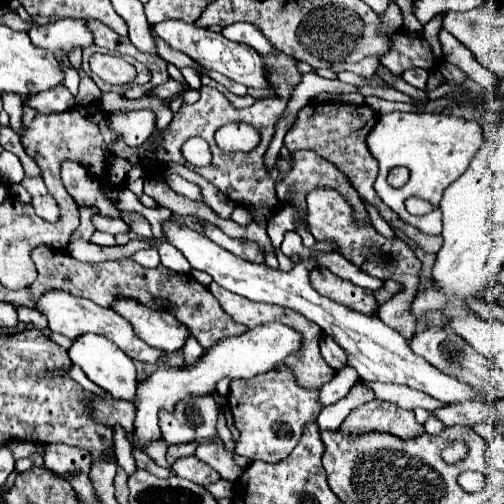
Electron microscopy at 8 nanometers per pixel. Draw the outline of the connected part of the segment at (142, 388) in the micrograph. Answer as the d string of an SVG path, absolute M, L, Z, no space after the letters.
M263 323L241 335L219 339L215 345L205 349L205 353L191 365L157 367L157 371L153 371L149 377L139 381L137 385L137 397L135 397L137 413L135 413L135 431L133 431L135 447L145 449L147 443L161 439L161 427L159 427L161 409L173 411L173 407L177 407L177 403L187 397L195 399L195 397L213 395L221 379L229 379L229 381L253 379L261 373L275 369L279 363L299 353L301 349L303 349L303 335L299 335L299 331L283 323Z

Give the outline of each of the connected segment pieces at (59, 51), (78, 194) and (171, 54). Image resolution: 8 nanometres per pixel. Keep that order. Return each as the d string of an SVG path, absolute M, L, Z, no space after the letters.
M61 19L47 25L33 23L29 29L31 41L57 55L57 63L63 65L63 59L75 49L85 49L93 45L93 31L87 27L85 19Z
M65 161L61 165L61 181L63 181L65 191L75 199L77 205L97 207L103 215L115 213L113 203L105 197L97 179L87 169L83 169L79 163Z
M151 28L151 34L155 39L155 43L157 43L157 53L162 59L164 59L167 62L173 63L179 69L189 66L197 70L201 75L206 74L205 68L203 68L198 63L193 61L186 54L181 53L179 51L175 51L174 49L171 49L171 47L169 47L169 45L167 45L165 41L159 38L157 34L154 32L154 30L152 29L153 28Z

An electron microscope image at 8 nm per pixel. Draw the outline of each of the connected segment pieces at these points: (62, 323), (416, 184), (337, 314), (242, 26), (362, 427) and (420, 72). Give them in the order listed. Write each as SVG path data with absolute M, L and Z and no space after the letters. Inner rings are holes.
M45 291L45 295L41 295L41 299L37 299L37 305L33 307L35 311L39 311L41 315L47 317L49 321L49 329L67 335L69 339L75 339L83 333L97 333L103 335L107 339L111 339L117 347L121 347L131 359L143 361L143 363L157 363L157 359L161 357L161 349L149 347L147 343L143 343L135 333L133 327L115 311L105 309L101 305L91 303L89 299L81 299L81 297L73 297L67 291Z
M393 111L381 115L367 137L367 147L379 163L379 175L375 179L375 191L385 205L389 205L405 223L417 227L425 235L441 235L441 211L439 201L443 191L463 175L473 155L485 145L483 127L477 121L467 121L455 115L435 113L401 113ZM395 165L405 165L411 171L409 183L403 189L393 189L387 183L387 173ZM417 195L435 205L435 209L423 217L413 217L405 211L405 199Z
M163 221L163 231L165 231L167 241L173 243L177 249L181 249L181 253L187 257L187 261L191 263L193 269L209 273L215 283L229 289L231 293L237 293L251 301L273 303L273 305L293 309L297 313L303 313L309 321L317 323L325 333L333 335L335 343L347 353L349 365L359 373L361 379L381 381L381 383L403 383L403 385L409 385L413 389L419 389L419 391L439 399L441 403L463 403L463 401L473 401L473 399L481 397L481 391L477 391L477 387L469 387L469 383L461 383L457 377L437 371L437 367L433 367L431 363L427 363L425 359L415 355L407 345L407 339L401 333L387 327L385 323L381 323L379 317L369 317L369 315L363 315L357 311L349 311L345 305L339 305L331 299L321 297L309 285L307 275L315 267L311 261L297 263L293 267L293 271L283 273L279 269L267 267L265 263L257 265L257 263L245 261L245 259L221 249L211 239L201 237L197 231L179 227L173 221Z
M239 21L239 23L231 23L227 27L223 27L221 31L227 39L233 39L233 41L239 41L239 43L245 43L253 49L257 49L261 55L273 55L277 53L277 47L263 35L263 31L253 25L253 23L245 23L245 21Z
M373 399L353 409L349 417L339 427L345 435L363 435L369 431L387 431L389 435L397 435L399 439L415 439L425 433L423 425L415 421L413 411L399 409L393 403L385 403Z
M409 69L401 75L409 85L417 87L417 89L425 89L425 83L427 83L427 77L429 77L429 71L427 69Z

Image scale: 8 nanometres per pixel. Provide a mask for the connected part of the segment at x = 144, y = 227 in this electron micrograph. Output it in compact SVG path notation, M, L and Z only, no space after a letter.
M123 213L123 219L125 219L125 223L131 225L131 231L133 231L137 237L141 237L141 239L151 237L151 225L149 225L149 221L147 221L145 217L141 217L141 215L137 215L137 213L133 213L133 215Z

